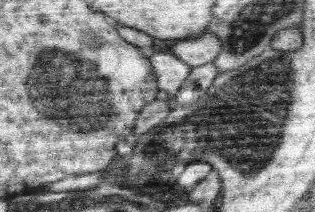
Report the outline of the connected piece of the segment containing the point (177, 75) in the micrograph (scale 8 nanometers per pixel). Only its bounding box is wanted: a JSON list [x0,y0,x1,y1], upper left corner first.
[149,52,193,95]

